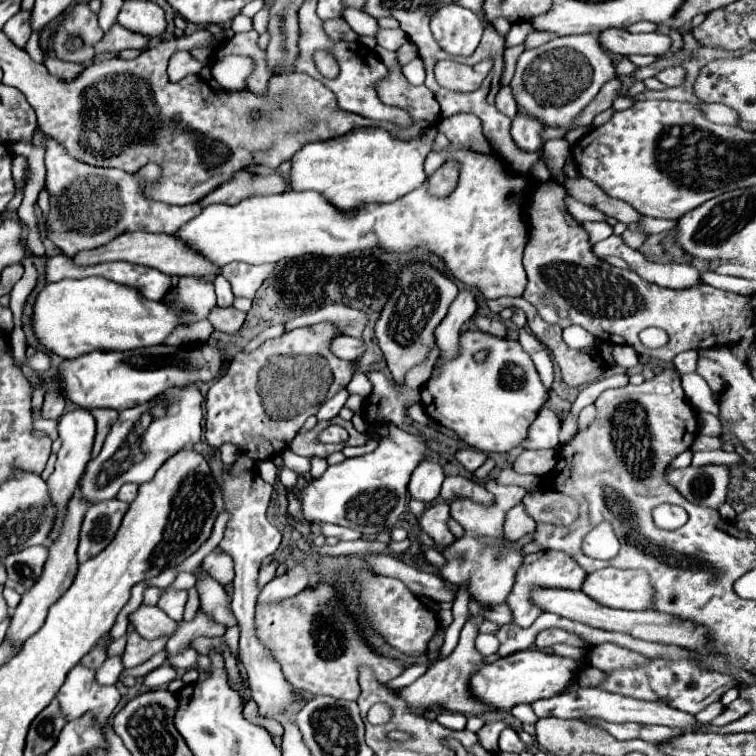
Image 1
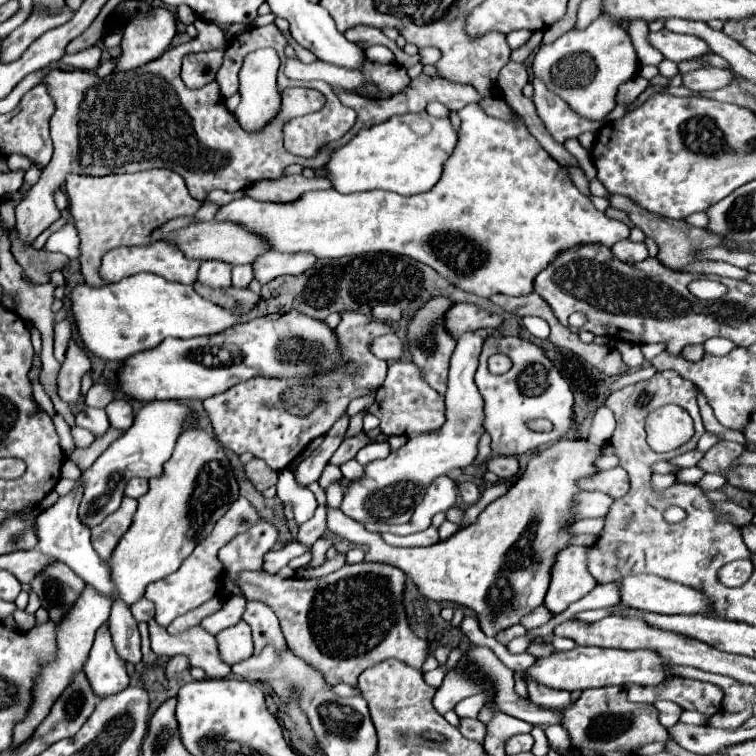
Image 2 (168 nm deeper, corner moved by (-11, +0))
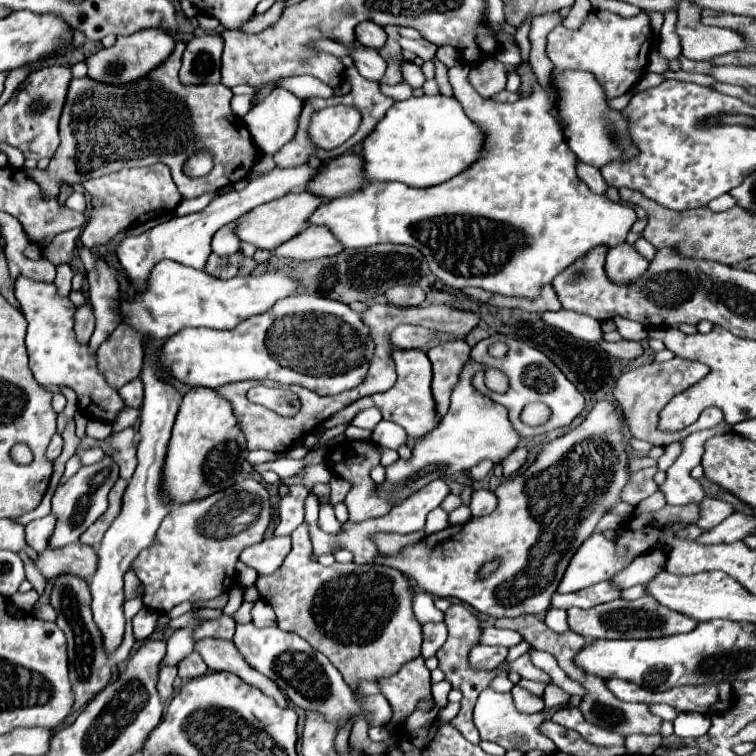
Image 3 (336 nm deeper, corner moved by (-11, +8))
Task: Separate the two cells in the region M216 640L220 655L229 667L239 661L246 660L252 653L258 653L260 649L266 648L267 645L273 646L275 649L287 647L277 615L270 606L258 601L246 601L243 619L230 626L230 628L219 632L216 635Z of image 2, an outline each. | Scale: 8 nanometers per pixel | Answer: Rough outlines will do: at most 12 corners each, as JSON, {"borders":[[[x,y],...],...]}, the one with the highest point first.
{"borders":[[[246,601],[242,620],[254,653],[287,647],[277,615],[267,604]],[[245,620],[219,632],[220,655],[229,667],[254,653]]]}

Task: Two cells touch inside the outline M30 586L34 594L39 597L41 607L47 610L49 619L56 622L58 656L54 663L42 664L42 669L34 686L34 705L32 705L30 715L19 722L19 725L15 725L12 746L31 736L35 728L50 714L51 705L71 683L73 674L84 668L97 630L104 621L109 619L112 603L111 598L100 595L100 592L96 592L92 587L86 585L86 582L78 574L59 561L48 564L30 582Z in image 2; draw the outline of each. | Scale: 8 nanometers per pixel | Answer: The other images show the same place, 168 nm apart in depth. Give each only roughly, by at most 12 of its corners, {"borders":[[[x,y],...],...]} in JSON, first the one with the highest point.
{"borders":[[[59,561],[30,582],[49,619],[62,623],[86,582]],[[86,585],[56,623],[57,659],[42,664],[30,715],[12,746],[27,740],[84,668],[111,598]]]}

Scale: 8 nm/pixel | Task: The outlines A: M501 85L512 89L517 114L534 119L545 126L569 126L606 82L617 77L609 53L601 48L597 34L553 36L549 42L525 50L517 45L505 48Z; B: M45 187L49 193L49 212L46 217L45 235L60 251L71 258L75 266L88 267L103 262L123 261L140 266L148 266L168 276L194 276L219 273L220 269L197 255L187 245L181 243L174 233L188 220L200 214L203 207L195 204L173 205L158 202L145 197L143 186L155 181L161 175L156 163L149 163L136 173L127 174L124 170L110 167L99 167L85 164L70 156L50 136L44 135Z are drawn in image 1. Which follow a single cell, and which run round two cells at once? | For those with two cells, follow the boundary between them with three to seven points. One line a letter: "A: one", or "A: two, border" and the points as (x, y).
A: two, border (525, 51), (517, 58), (509, 84)
B: two, border (173, 234), (149, 233), (140, 230), (125, 231), (102, 245), (77, 251), (69, 256)

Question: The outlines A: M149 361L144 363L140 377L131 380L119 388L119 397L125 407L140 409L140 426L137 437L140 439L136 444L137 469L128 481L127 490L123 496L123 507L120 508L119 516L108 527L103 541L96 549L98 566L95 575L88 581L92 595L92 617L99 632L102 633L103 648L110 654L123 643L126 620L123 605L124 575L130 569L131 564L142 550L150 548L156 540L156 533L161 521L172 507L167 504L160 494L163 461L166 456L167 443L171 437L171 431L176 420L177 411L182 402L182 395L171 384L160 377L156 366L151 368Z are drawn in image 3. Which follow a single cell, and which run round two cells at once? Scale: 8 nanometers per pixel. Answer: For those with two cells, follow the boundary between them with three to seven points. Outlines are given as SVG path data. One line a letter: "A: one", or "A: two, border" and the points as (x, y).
A: two, border (140, 377), (143, 384), (143, 398), (140, 408)

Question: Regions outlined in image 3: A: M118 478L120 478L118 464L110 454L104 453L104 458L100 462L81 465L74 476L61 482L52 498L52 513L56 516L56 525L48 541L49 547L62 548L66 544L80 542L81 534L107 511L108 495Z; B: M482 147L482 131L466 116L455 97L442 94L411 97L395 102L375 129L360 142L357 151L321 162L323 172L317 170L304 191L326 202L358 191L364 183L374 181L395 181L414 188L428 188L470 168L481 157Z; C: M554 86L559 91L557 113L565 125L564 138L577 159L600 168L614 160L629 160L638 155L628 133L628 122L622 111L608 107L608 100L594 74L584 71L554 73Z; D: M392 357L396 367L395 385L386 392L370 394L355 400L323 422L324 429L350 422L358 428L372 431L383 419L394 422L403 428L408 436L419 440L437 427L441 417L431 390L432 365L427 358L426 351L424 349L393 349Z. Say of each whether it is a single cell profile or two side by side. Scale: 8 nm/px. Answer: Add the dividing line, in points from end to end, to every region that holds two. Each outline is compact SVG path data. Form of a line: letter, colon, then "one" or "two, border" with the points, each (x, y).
A: one
B: two, border (357, 151), (361, 158), (361, 177), (364, 182)
C: one
D: two, border (382, 418), (380, 412), (371, 406), (359, 411), (349, 421)

